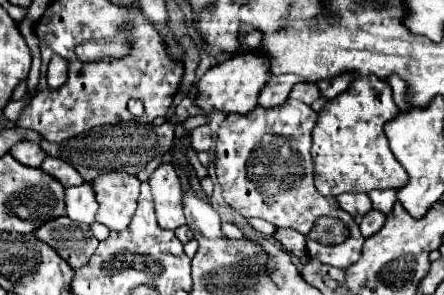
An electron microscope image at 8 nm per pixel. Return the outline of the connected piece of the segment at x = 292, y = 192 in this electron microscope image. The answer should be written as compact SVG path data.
M287 100L277 108L255 108L249 114L227 114L215 142L215 174L223 188L223 198L245 218L263 218L275 226L293 228L307 236L321 216L341 220L349 228L349 238L335 246L325 246L307 240L307 254L323 264L349 268L361 258L365 238L361 236L353 216L339 208L331 196L321 196L313 184L311 130L317 122L317 112L299 102Z

